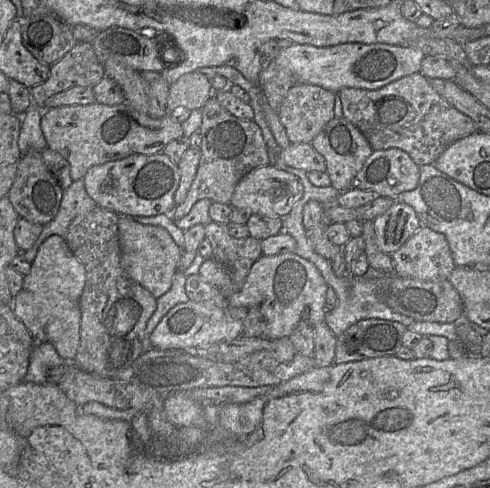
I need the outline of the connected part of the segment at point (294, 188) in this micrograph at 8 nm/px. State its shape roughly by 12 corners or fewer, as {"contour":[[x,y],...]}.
{"contour":[[270,163],[239,181],[229,205],[283,217],[302,197],[296,175]]}

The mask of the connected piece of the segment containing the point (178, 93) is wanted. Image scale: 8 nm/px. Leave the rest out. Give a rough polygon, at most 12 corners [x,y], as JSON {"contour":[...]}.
{"contour":[[200,72],[171,84],[167,109],[201,110],[213,93]]}

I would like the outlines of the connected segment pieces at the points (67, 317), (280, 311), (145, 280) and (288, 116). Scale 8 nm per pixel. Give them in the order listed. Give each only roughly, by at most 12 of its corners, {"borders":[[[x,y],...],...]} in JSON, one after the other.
{"borders":[[[62,236],[39,247],[11,308],[35,343],[74,360],[84,265]],[[295,253],[262,255],[230,307],[256,308],[262,337],[326,318],[328,285]],[[119,217],[122,265],[156,299],[183,251],[159,226]],[[291,86],[278,109],[291,144],[334,118],[337,93]]]}

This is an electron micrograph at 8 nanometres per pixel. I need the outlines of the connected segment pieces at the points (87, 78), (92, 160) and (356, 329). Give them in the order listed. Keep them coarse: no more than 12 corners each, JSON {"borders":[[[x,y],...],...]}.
{"borders":[[[77,42],[30,88],[32,105],[104,77],[93,45]],[[126,103],[43,110],[47,148],[73,181],[183,136]],[[360,320],[337,337],[335,364],[395,356],[408,328]]]}

